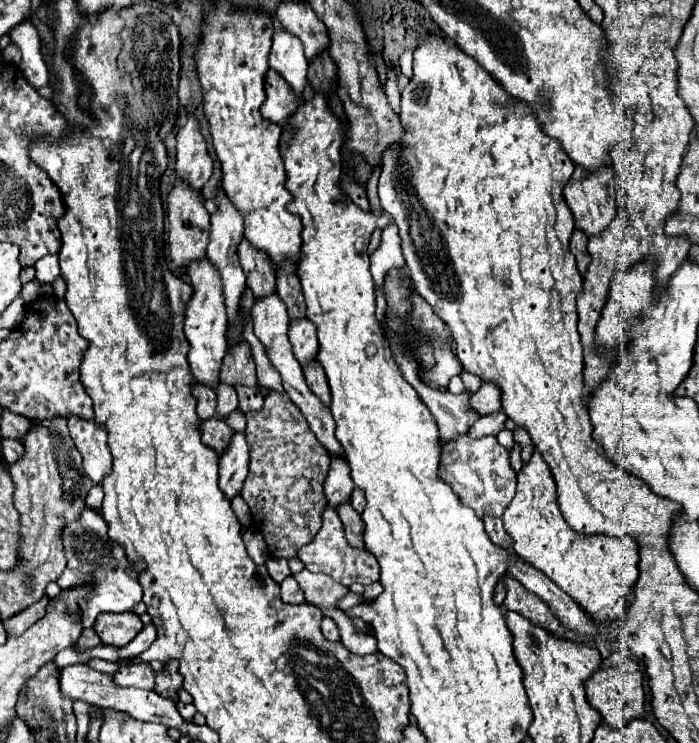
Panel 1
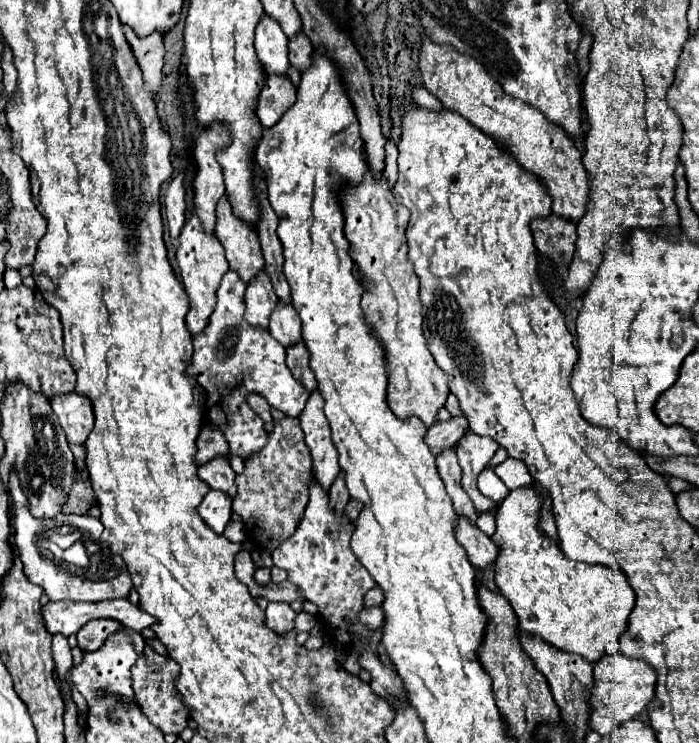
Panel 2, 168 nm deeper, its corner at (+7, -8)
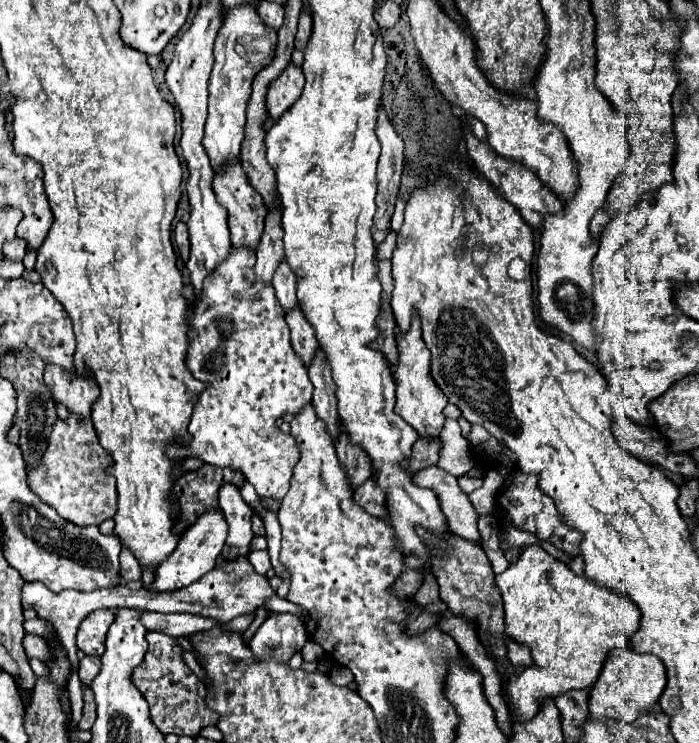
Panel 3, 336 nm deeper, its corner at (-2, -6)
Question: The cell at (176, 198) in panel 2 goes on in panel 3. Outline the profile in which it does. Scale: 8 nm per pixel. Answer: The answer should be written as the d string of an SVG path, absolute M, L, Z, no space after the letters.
M176 224L176 228L174 228L174 240L176 240L176 246L180 250L182 260L186 262L188 260L188 250L190 250L190 238L188 238L186 224Z

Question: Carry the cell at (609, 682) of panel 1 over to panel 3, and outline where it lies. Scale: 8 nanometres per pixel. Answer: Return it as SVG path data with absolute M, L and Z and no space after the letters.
M630 648L612 650L604 668L590 692L590 716L596 720L624 720L632 722L648 712L666 688L666 668L652 654L636 654Z

